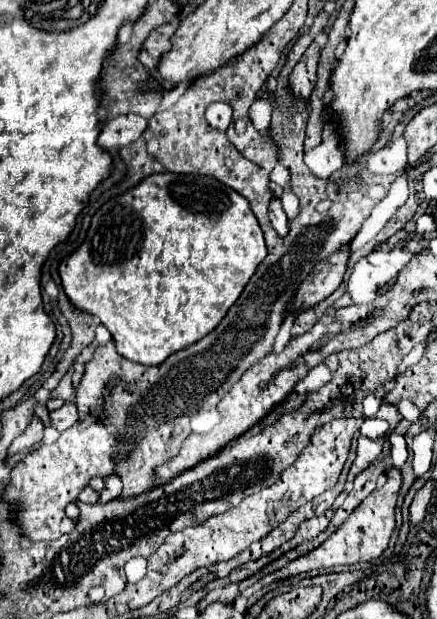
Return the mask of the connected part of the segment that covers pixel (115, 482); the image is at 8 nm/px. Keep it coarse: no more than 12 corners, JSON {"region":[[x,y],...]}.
{"region":[[117,474],[105,478],[101,502],[121,496],[123,482]]}

